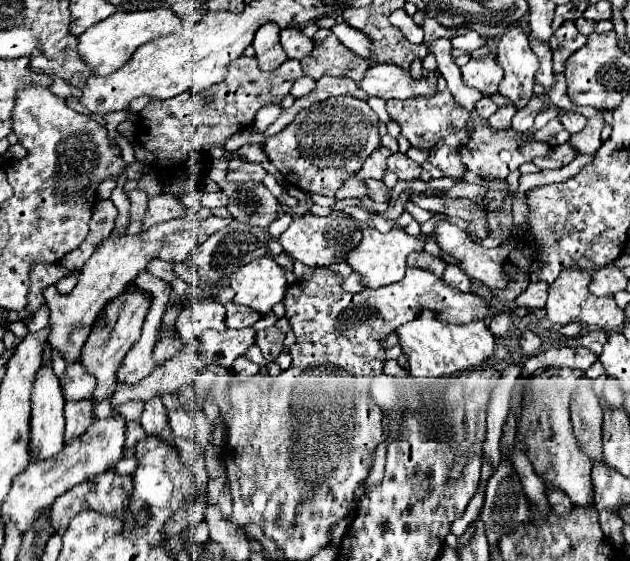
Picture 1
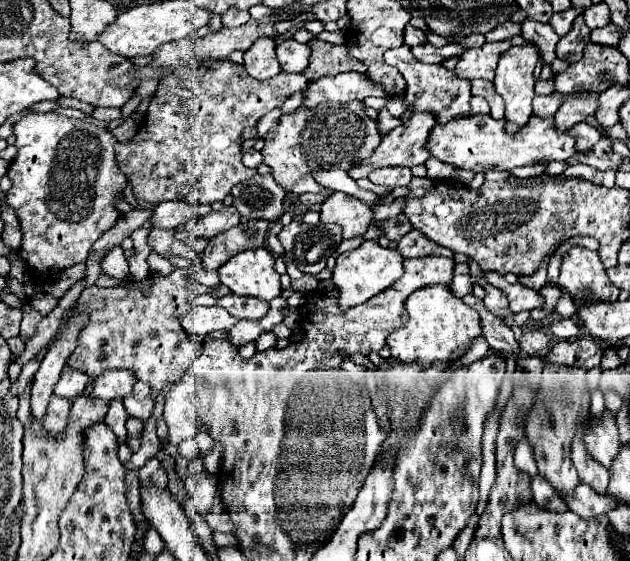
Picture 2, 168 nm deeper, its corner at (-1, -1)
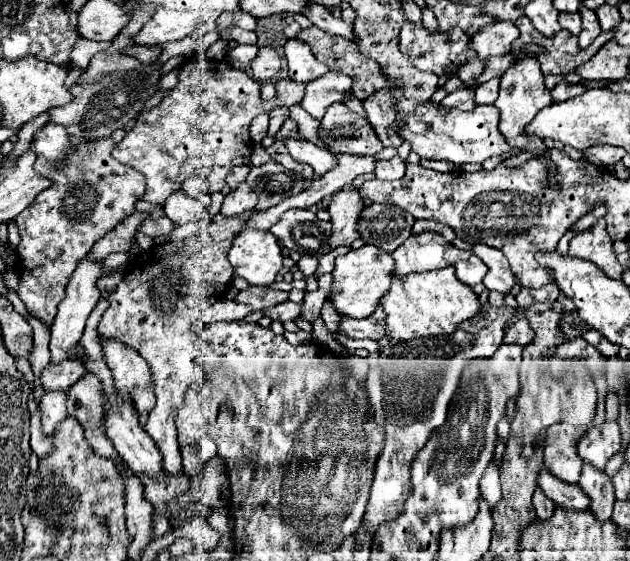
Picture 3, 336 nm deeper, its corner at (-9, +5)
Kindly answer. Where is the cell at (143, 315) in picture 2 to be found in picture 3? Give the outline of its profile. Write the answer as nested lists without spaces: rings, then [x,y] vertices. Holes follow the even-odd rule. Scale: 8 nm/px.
[[[247,211],[243,215],[237,217],[223,217],[223,215],[215,215],[213,221],[209,223],[209,227],[205,231],[201,231],[199,235],[193,235],[185,241],[177,241],[177,243],[163,243],[163,245],[155,245],[151,251],[141,251],[133,261],[127,263],[125,267],[125,279],[117,285],[117,289],[113,289],[111,293],[107,293],[107,301],[109,307],[105,309],[97,331],[103,339],[119,339],[121,343],[125,343],[127,347],[135,349],[151,367],[153,371],[153,391],[157,397],[157,405],[155,409],[149,413],[149,423],[147,423],[147,433],[155,439],[161,455],[163,455],[163,469],[169,475],[177,475],[181,473],[181,451],[177,445],[177,429],[175,429],[175,415],[177,415],[177,407],[183,403],[185,391],[189,389],[189,385],[201,377],[201,349],[199,349],[199,337],[197,333],[191,331],[191,323],[195,321],[195,317],[199,315],[199,305],[203,301],[213,301],[215,295],[217,299],[225,293],[231,277],[233,277],[233,267],[227,259],[227,251],[231,249],[231,241],[235,237],[237,231],[241,231],[241,227],[245,225],[247,217],[253,211]]]

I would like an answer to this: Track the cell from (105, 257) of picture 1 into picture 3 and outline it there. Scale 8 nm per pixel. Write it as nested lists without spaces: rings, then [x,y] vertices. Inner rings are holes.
[[[241,183],[235,191],[231,191],[225,197],[225,201],[221,205],[221,213],[229,215],[229,217],[231,215],[241,215],[245,211],[255,209],[255,205],[257,205],[257,195],[249,189],[247,183]]]

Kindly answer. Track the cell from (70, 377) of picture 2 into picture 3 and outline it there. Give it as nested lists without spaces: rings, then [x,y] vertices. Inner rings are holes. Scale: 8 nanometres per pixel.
[[[67,359],[59,365],[47,365],[41,375],[41,383],[45,391],[55,391],[55,389],[67,391],[67,387],[71,387],[71,383],[77,383],[85,373],[87,367],[83,365],[83,361]]]

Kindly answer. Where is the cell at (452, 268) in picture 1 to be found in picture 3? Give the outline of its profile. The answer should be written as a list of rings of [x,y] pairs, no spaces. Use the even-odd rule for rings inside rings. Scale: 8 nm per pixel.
[[[471,255],[469,261],[455,263],[455,273],[457,273],[459,281],[463,281],[469,287],[473,287],[473,285],[477,285],[477,283],[483,281],[483,277],[487,273],[487,265],[479,257]]]

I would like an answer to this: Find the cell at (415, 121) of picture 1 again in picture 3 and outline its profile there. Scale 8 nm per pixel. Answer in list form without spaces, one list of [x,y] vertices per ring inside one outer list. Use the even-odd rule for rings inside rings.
[[[411,23],[403,25],[401,35],[399,35],[399,49],[419,67],[421,71],[431,71],[437,77],[447,77],[451,79],[457,71],[457,67],[465,65],[469,59],[473,59],[477,53],[469,47],[469,37],[461,29],[451,29],[449,33],[427,33],[425,27],[415,27]]]

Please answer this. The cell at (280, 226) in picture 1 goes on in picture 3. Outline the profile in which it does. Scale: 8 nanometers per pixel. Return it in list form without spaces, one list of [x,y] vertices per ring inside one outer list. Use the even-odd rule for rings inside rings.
[[[303,254],[297,263],[297,268],[301,273],[303,273],[303,275],[305,275],[305,277],[313,275],[313,273],[315,273],[315,269],[318,268],[317,256]]]

